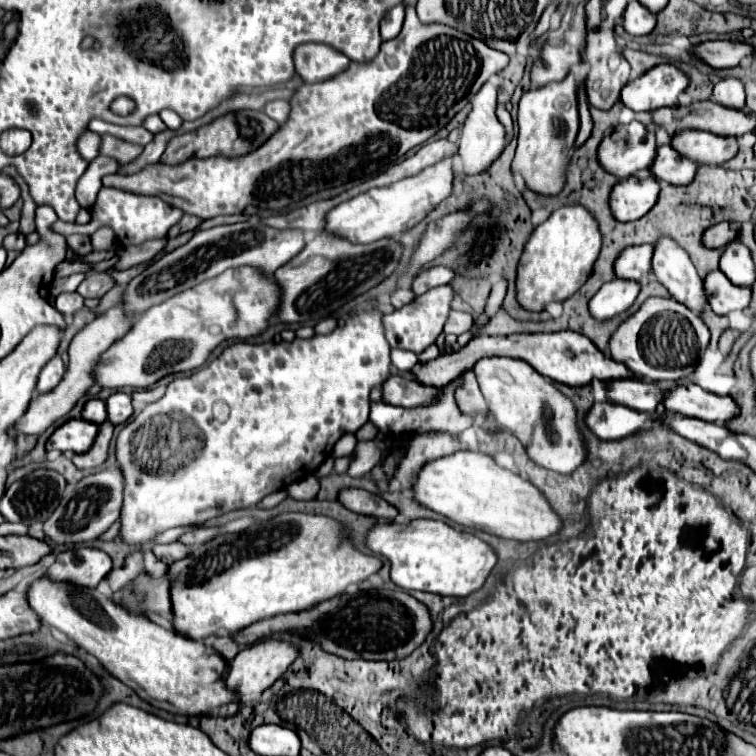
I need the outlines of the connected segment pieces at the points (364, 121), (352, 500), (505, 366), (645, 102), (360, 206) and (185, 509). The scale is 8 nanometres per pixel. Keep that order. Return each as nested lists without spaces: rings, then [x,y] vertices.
[[[410,5],[405,8],[405,19],[401,30],[401,35],[383,43],[381,45],[381,53],[371,61],[371,63],[351,63],[343,73],[327,79],[327,81],[321,81],[321,83],[303,83],[291,97],[289,105],[291,105],[291,113],[287,117],[287,121],[283,123],[283,127],[279,127],[277,133],[273,133],[273,137],[269,137],[259,149],[255,149],[255,153],[247,153],[243,157],[207,157],[207,159],[197,159],[197,157],[191,157],[189,161],[185,163],[179,163],[179,165],[163,165],[163,163],[153,163],[153,165],[147,165],[143,167],[139,173],[135,175],[119,175],[119,173],[107,175],[103,177],[103,187],[117,187],[117,189],[125,189],[125,191],[131,191],[131,193],[137,193],[137,195],[153,195],[153,197],[161,197],[163,201],[169,203],[171,206],[177,207],[183,211],[184,214],[189,214],[201,219],[211,219],[211,217],[217,217],[217,215],[235,215],[235,213],[243,213],[247,205],[257,205],[261,211],[263,209],[283,209],[303,197],[307,197],[309,193],[315,193],[315,191],[321,191],[321,189],[329,189],[329,187],[337,187],[337,185],[343,185],[351,179],[361,179],[361,177],[367,177],[367,175],[373,175],[377,173],[379,169],[385,169],[389,163],[393,163],[397,157],[405,155],[409,149],[413,149],[415,145],[421,145],[425,143],[429,137],[433,137],[441,127],[445,127],[467,103],[469,99],[481,89],[481,85],[495,73],[499,73],[501,69],[505,69],[509,65],[509,57],[501,51],[495,51],[491,47],[487,47],[485,43],[471,43],[473,39],[467,37],[465,33],[459,33],[457,29],[451,29],[451,27],[445,27],[445,25],[423,25],[419,19],[417,19],[417,13],[415,5]]]
[[[341,489],[339,503],[345,505],[349,511],[369,517],[397,517],[397,509],[393,505],[365,489]]]
[[[511,357],[479,359],[473,365],[473,373],[495,421],[523,443],[531,461],[561,475],[571,475],[583,465],[587,447],[577,425],[575,403],[551,379],[539,375],[527,361]]]
[[[657,65],[639,79],[627,81],[621,101],[633,111],[653,111],[659,107],[675,107],[679,93],[687,87],[687,77],[673,65]]]
[[[445,157],[437,161],[435,165],[425,167],[417,175],[405,177],[401,181],[395,181],[385,187],[371,189],[367,193],[361,193],[335,209],[327,215],[325,231],[335,233],[337,237],[347,237],[357,243],[371,243],[383,237],[399,237],[403,231],[409,231],[417,223],[421,223],[431,209],[435,209],[443,199],[451,195],[453,187],[453,157]]]
[[[377,301],[361,303],[355,309],[355,313],[347,319],[347,323],[343,327],[337,327],[329,335],[315,335],[311,339],[295,339],[291,343],[281,341],[279,345],[275,345],[275,343],[261,343],[261,345],[237,343],[237,345],[231,345],[229,349],[225,349],[215,361],[207,363],[203,369],[177,375],[169,383],[167,393],[159,401],[149,403],[117,435],[115,457],[117,457],[117,465],[121,469],[121,475],[123,475],[123,507],[121,507],[121,527],[119,527],[121,541],[127,545],[141,547],[141,545],[149,543],[155,535],[159,535],[167,529],[173,529],[179,525],[205,523],[205,521],[219,517],[223,513],[229,513],[233,509],[253,507],[269,493],[285,489],[287,485],[313,475],[319,469],[319,465],[331,455],[333,445],[337,443],[337,439],[341,435],[355,433],[361,425],[367,423],[367,419],[369,419],[369,391],[375,385],[383,385],[383,381],[389,377],[391,347],[387,345],[387,339],[383,337],[381,313],[375,309],[375,305],[377,305]]]

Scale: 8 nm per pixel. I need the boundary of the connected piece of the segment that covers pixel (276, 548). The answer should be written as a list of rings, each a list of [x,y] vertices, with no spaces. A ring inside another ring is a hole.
[[[281,513],[265,523],[259,523],[259,525],[253,525],[241,533],[223,533],[223,535],[217,535],[215,539],[211,539],[209,543],[205,545],[199,545],[199,547],[193,547],[193,553],[181,561],[175,561],[171,567],[169,567],[169,579],[171,579],[171,601],[173,601],[173,623],[175,623],[175,629],[189,637],[189,639],[197,639],[197,641],[203,641],[205,637],[213,635],[217,629],[225,627],[229,631],[239,631],[255,621],[261,621],[261,619],[269,619],[269,617],[275,617],[279,613],[295,613],[299,609],[309,609],[311,605],[317,605],[319,601],[325,601],[325,599],[331,599],[335,595],[341,595],[351,583],[361,583],[365,581],[369,575],[377,573],[381,569],[381,561],[373,555],[365,555],[361,551],[357,551],[355,543],[351,541],[351,537],[347,537],[343,533],[343,525],[331,517],[323,517],[323,515],[307,515],[307,513]]]

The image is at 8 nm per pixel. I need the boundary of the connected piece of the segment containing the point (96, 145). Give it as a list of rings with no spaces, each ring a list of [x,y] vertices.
[[[89,130],[83,133],[83,137],[79,137],[77,141],[77,149],[79,149],[79,155],[85,159],[85,161],[91,161],[99,155],[101,136],[97,133]]]

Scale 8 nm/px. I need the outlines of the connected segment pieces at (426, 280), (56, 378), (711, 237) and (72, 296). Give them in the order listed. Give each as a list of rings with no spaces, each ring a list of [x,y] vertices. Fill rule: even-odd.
[[[431,267],[431,269],[419,273],[419,275],[413,279],[411,289],[413,289],[415,295],[423,295],[425,291],[429,291],[429,289],[433,289],[433,287],[447,285],[451,279],[453,279],[451,269],[447,269],[447,267]]]
[[[57,355],[53,357],[41,371],[39,375],[39,381],[37,381],[37,393],[43,393],[43,391],[51,391],[61,379],[63,379],[63,373],[65,373],[65,363],[63,359]]]
[[[729,223],[713,225],[703,233],[703,245],[707,249],[723,249],[727,243],[731,243],[735,239],[737,239],[737,231],[731,231]]]
[[[73,291],[73,293],[61,293],[57,299],[55,299],[55,307],[65,313],[65,315],[73,315],[75,311],[83,309],[83,297]]]

